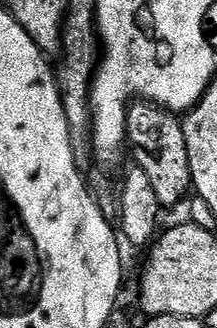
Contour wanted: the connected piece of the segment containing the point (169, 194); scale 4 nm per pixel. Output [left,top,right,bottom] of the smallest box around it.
[126,100,192,208]

